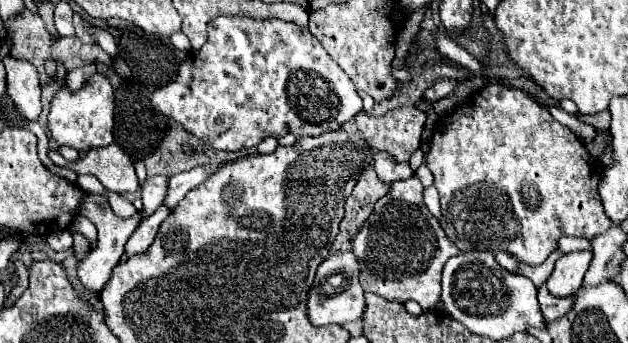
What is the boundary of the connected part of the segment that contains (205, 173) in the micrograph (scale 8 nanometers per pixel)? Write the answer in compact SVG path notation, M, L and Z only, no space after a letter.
M196 166L188 172L180 172L176 176L170 178L170 184L168 184L168 194L166 194L166 200L162 202L168 210L174 210L176 204L192 190L196 188L198 184L202 184L212 172L216 170L216 166Z

